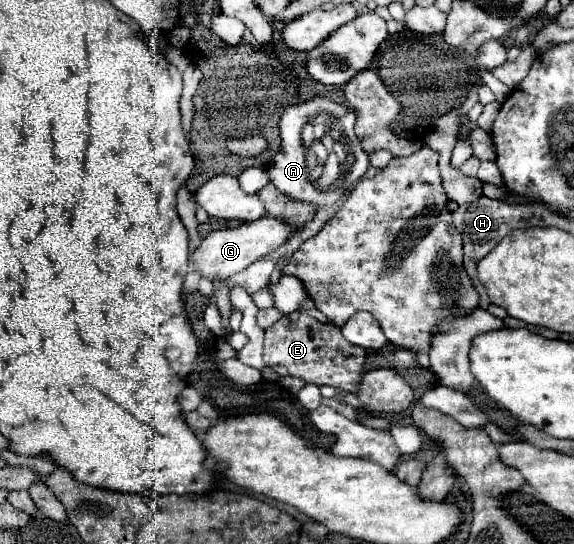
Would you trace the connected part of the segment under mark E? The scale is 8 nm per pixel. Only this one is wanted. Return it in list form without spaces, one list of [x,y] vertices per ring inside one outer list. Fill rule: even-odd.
[[[304,310],[282,316],[282,320],[266,328],[264,362],[280,376],[298,376],[316,386],[332,386],[356,394],[364,374],[364,358],[366,352],[344,340],[338,326],[330,322],[322,324]]]

